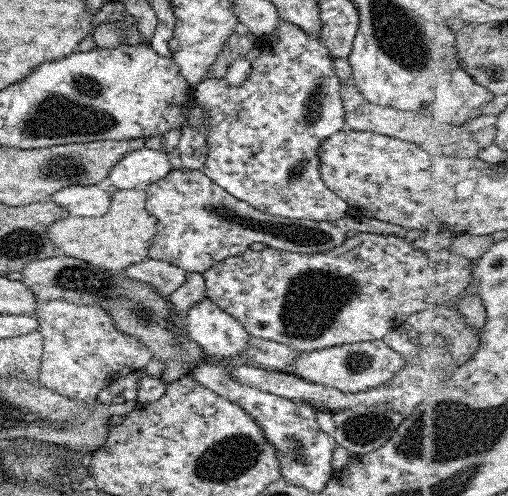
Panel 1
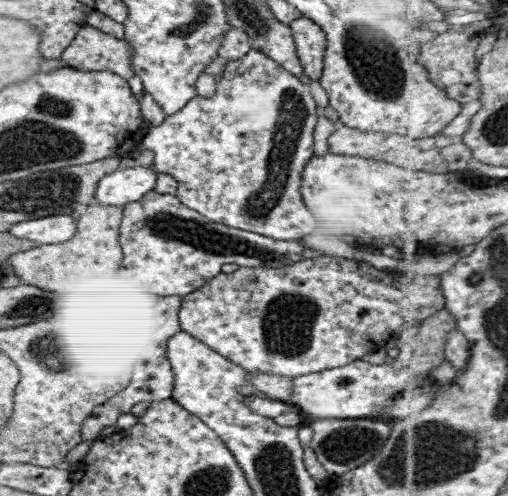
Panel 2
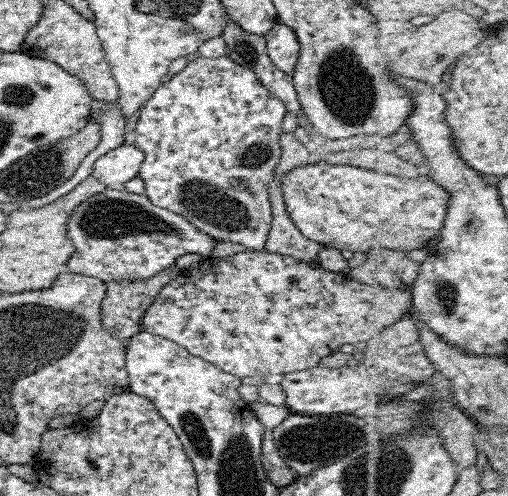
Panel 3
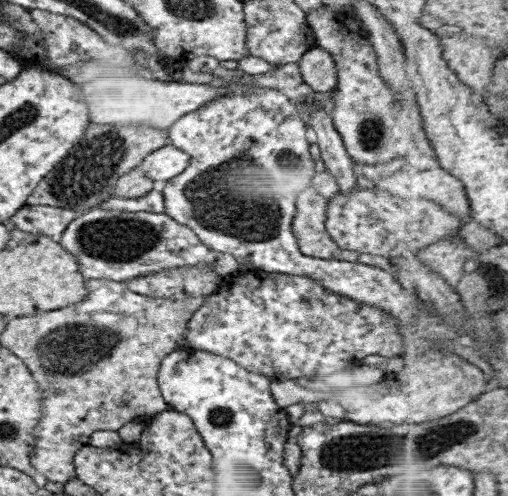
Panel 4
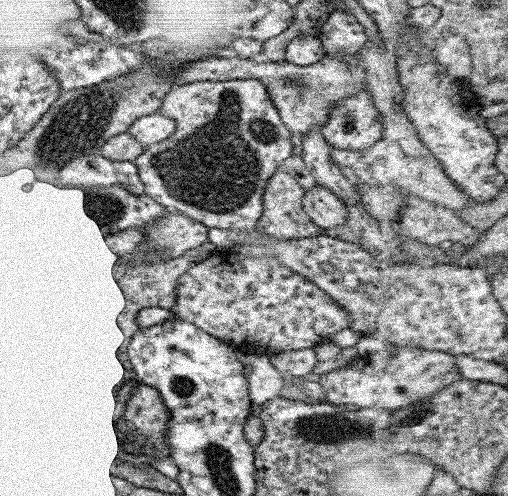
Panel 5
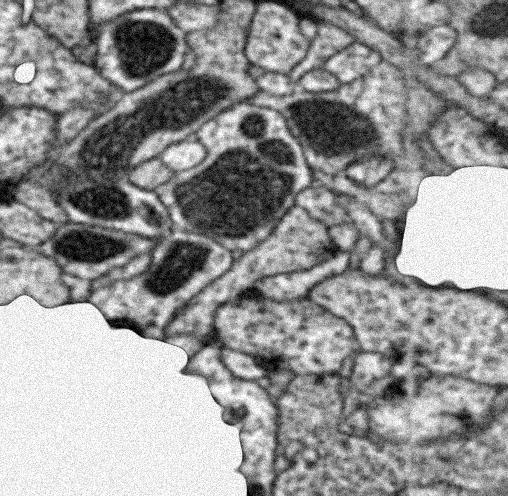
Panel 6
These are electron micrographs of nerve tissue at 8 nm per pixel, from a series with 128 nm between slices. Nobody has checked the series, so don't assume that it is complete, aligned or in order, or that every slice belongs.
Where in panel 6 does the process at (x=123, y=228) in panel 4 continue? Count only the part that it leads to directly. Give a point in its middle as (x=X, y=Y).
(x=89, y=252)

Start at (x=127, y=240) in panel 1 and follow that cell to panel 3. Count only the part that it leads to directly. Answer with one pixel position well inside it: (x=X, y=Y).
(x=33, y=251)

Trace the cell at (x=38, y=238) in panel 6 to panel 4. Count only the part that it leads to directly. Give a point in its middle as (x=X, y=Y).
(x=36, y=220)

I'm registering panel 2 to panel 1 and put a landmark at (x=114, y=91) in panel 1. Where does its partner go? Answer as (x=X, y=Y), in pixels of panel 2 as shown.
(x=86, y=116)

